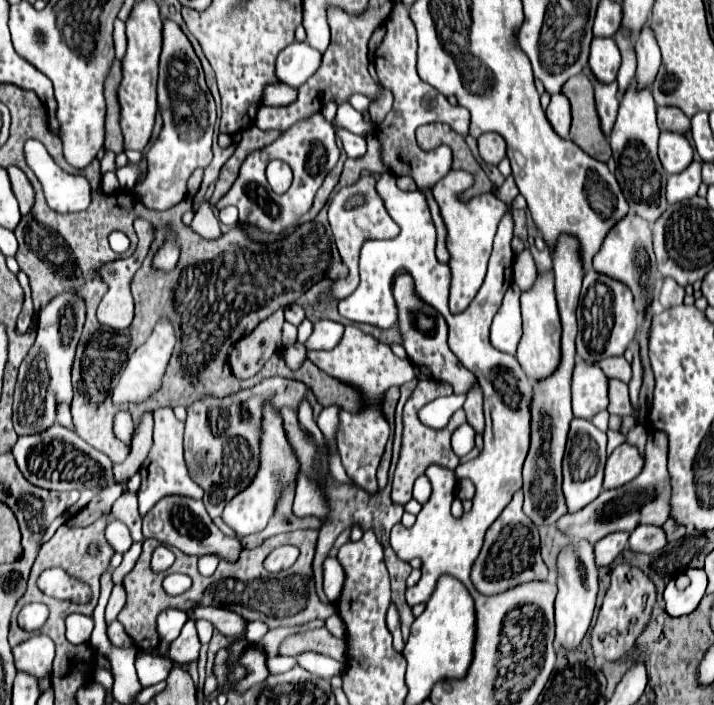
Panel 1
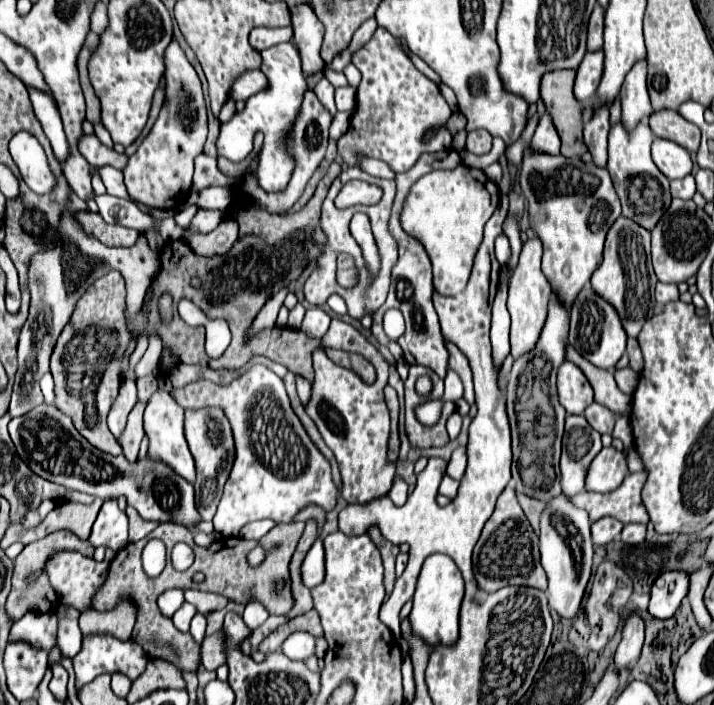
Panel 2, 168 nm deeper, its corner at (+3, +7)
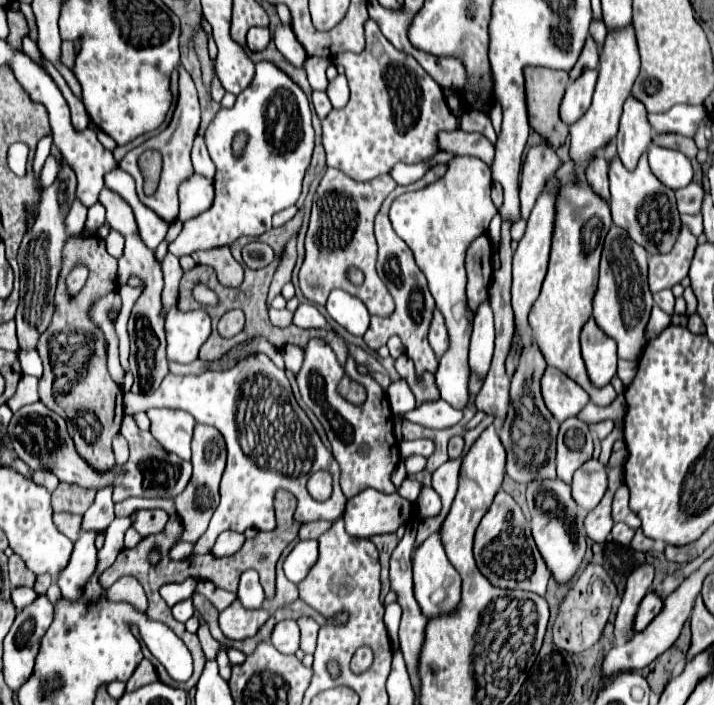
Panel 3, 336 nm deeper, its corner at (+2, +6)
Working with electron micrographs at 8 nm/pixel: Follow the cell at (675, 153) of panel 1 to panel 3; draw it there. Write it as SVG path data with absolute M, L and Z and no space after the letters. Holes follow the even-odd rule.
M650 144L648 162L650 162L650 168L656 174L656 178L664 186L670 186L672 190L684 188L692 182L692 164L678 150L668 150L668 148Z

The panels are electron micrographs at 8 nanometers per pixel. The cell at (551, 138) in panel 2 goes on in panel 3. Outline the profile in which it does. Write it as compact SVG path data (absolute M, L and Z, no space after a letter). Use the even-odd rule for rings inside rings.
M536 144L528 150L526 162L520 176L520 206L522 218L526 220L544 190L546 180L562 166L560 156L550 144Z

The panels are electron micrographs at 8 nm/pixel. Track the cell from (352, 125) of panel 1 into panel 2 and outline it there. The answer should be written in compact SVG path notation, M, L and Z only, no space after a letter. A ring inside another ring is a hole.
M337 87L335 89L335 105L337 111L351 111L355 107L355 89L353 87Z

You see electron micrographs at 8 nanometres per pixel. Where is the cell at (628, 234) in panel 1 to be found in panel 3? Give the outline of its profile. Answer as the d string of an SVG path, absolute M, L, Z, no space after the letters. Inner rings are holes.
M612 226L608 238L604 240L600 280L592 306L592 316L596 318L598 326L618 342L618 358L638 360L646 346L644 332L650 318L650 310L654 306L652 292L648 286L648 252L644 246L636 244L620 226Z

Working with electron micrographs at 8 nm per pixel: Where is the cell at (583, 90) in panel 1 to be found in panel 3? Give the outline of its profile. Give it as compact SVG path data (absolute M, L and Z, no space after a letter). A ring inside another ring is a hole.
M528 68L524 76L530 126L554 148L560 148L568 138L568 126L560 118L560 104L570 76L564 70L550 68Z

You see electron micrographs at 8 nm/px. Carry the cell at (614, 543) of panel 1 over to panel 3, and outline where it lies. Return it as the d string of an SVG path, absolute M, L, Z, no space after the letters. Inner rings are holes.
M616 460L612 462L610 466L610 488L608 492L604 494L602 502L592 510L588 512L586 520L584 520L584 526L586 526L586 534L588 538L592 538L594 542L604 542L614 526L614 520L612 520L612 514L610 514L610 504L612 504L612 494L616 492Z

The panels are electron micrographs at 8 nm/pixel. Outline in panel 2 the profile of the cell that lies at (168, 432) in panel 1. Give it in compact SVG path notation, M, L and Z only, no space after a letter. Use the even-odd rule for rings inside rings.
M155 391L143 413L145 431L149 435L149 455L155 459L161 459L169 467L173 467L175 473L179 473L183 479L193 483L195 481L195 463L189 453L185 435L183 435L183 419L185 419L185 409L179 407L165 391Z

